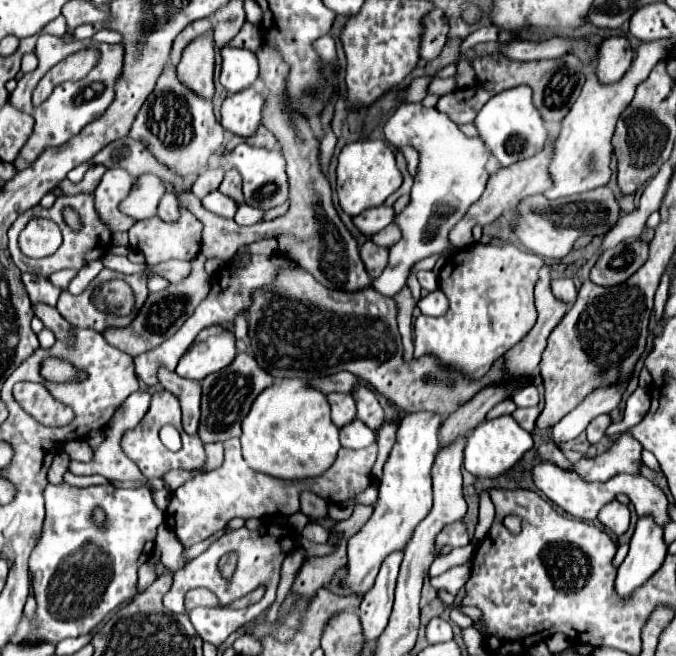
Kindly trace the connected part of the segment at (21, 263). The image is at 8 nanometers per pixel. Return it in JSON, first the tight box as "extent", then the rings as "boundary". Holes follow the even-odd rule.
{"extent":[9,194,111,278],"boundary":[[[75,194],[75,196],[59,196],[59,198],[55,200],[55,204],[53,204],[51,208],[41,208],[41,206],[37,204],[37,206],[33,206],[33,208],[29,208],[29,210],[25,210],[25,212],[21,212],[21,214],[17,216],[17,220],[13,222],[13,226],[9,228],[9,252],[11,252],[11,258],[13,258],[13,262],[15,262],[15,266],[17,266],[17,268],[19,268],[21,272],[31,272],[31,274],[37,274],[37,276],[47,276],[47,278],[49,278],[49,276],[51,276],[53,272],[57,272],[57,270],[63,270],[63,268],[75,268],[75,270],[79,270],[79,268],[83,268],[83,266],[85,266],[87,262],[91,262],[91,260],[97,260],[97,258],[101,258],[101,256],[105,254],[105,250],[107,250],[107,244],[109,244],[109,242],[111,242],[111,230],[109,230],[109,228],[105,226],[105,222],[101,222],[101,218],[97,218],[97,210],[95,210],[95,206],[93,206],[93,194]],[[65,206],[73,206],[75,210],[81,210],[81,220],[83,220],[83,228],[81,228],[81,232],[73,232],[73,230],[69,230],[69,226],[65,226],[65,222],[63,222],[63,216],[61,216],[61,210],[63,210]],[[29,218],[49,218],[49,220],[53,220],[53,222],[63,222],[63,232],[62,232],[63,243],[61,244],[61,248],[58,248],[57,252],[55,252],[53,256],[49,256],[49,258],[41,258],[41,260],[33,260],[33,258],[27,258],[25,254],[21,254],[21,250],[19,250],[19,246],[17,246],[17,236],[19,236],[19,232],[23,230],[23,226],[25,226],[25,224],[29,222]]]}

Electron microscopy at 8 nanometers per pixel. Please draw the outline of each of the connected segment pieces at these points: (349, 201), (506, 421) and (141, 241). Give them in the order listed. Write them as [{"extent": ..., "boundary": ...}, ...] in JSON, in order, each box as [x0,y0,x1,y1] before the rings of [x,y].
[{"extent":[337,140,403,216],"boundary":[[[365,140],[347,144],[337,158],[337,196],[345,214],[357,216],[367,208],[381,206],[403,182],[401,172],[395,166],[393,150],[381,140]]]},{"extent":[465,416,533,478],"boundary":[[[499,416],[493,420],[485,420],[481,422],[471,436],[467,438],[467,446],[465,446],[465,468],[467,472],[479,476],[479,478],[497,478],[503,472],[507,472],[509,468],[513,468],[513,464],[517,464],[529,450],[533,448],[533,438],[529,432],[525,432],[511,416]]]},{"extent":[129,208,201,264],"boundary":[[[179,208],[177,222],[163,222],[161,218],[153,216],[147,220],[137,222],[129,232],[129,244],[133,250],[139,250],[145,256],[147,264],[159,264],[167,260],[193,260],[201,250],[201,222],[185,208]]]}]

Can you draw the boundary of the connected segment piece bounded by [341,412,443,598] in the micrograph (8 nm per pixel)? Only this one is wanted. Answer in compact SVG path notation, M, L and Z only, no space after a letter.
M433 412L407 414L397 430L397 442L383 468L379 484L379 502L365 526L347 540L347 574L341 588L363 598L377 578L381 562L391 552L403 550L413 538L415 526L429 514L431 498L431 466L439 450L439 426L443 418Z

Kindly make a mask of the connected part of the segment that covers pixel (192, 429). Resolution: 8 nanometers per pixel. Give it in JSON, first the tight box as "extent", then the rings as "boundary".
{"extent":[157,370,201,434],"boundary":[[[159,370],[157,374],[159,384],[177,394],[177,398],[181,400],[181,410],[183,410],[183,430],[187,434],[197,434],[197,426],[199,426],[199,400],[201,400],[201,386],[195,380],[187,380],[177,376],[175,372],[169,370]]]}

